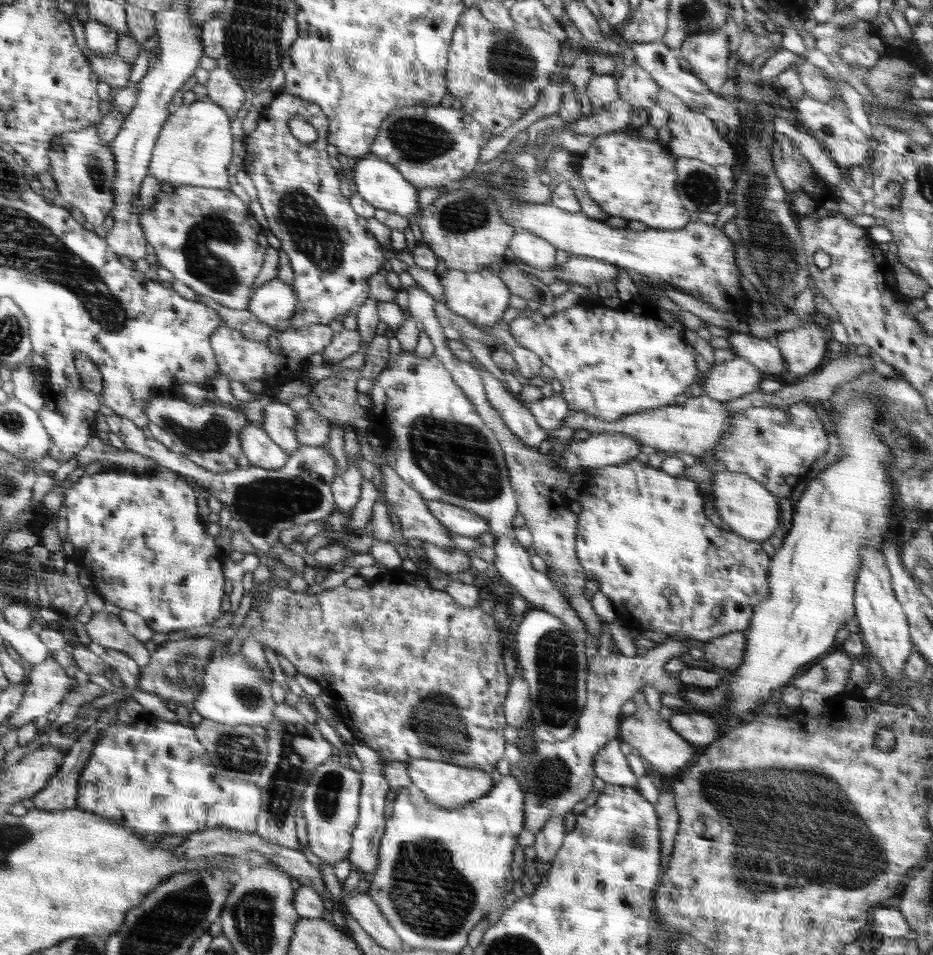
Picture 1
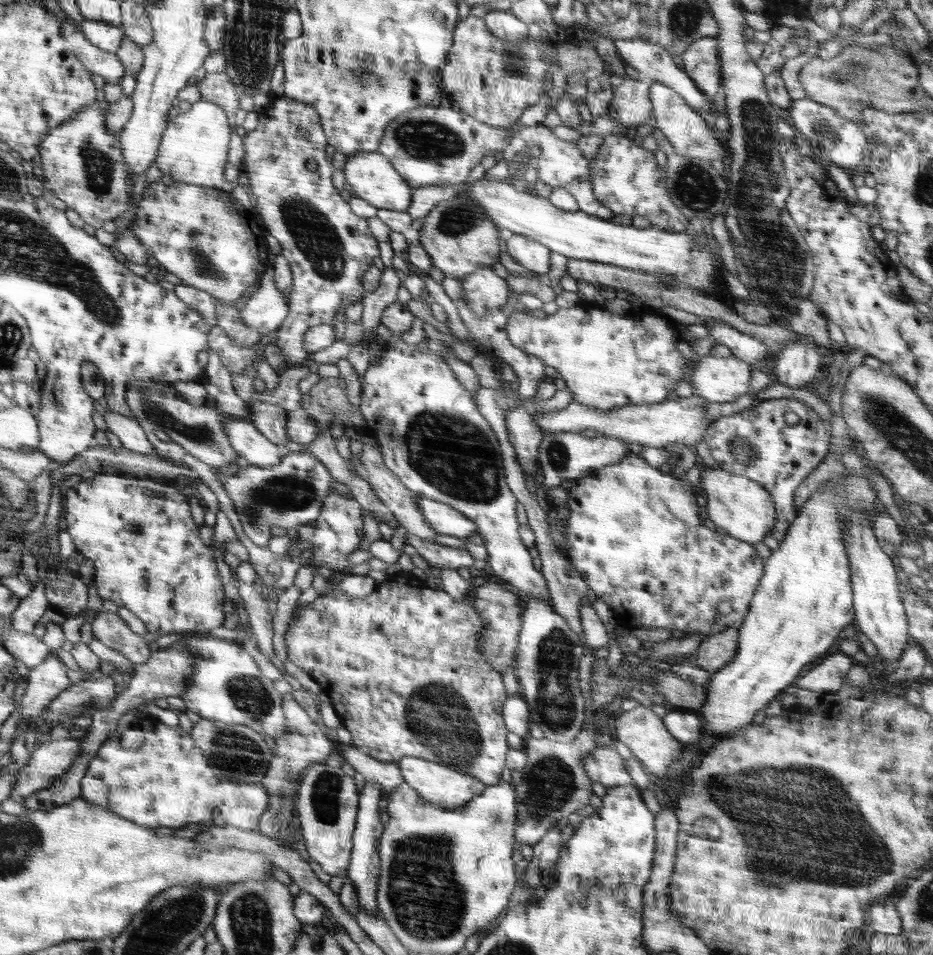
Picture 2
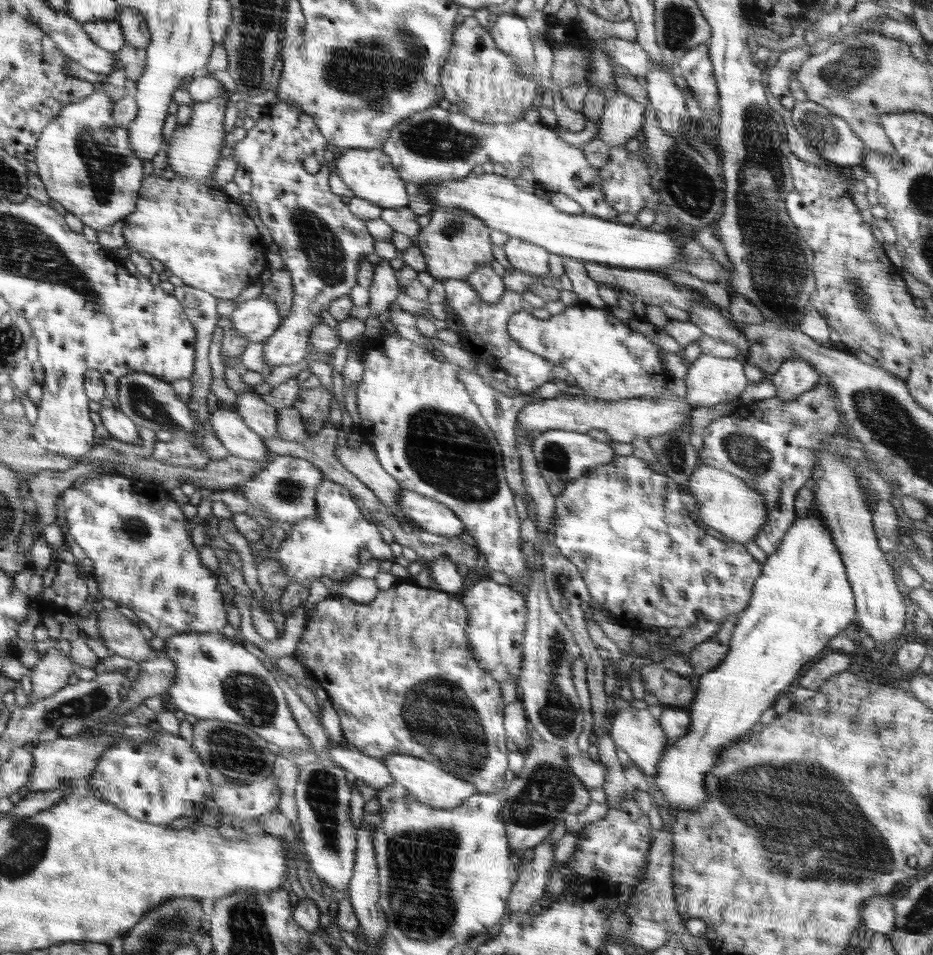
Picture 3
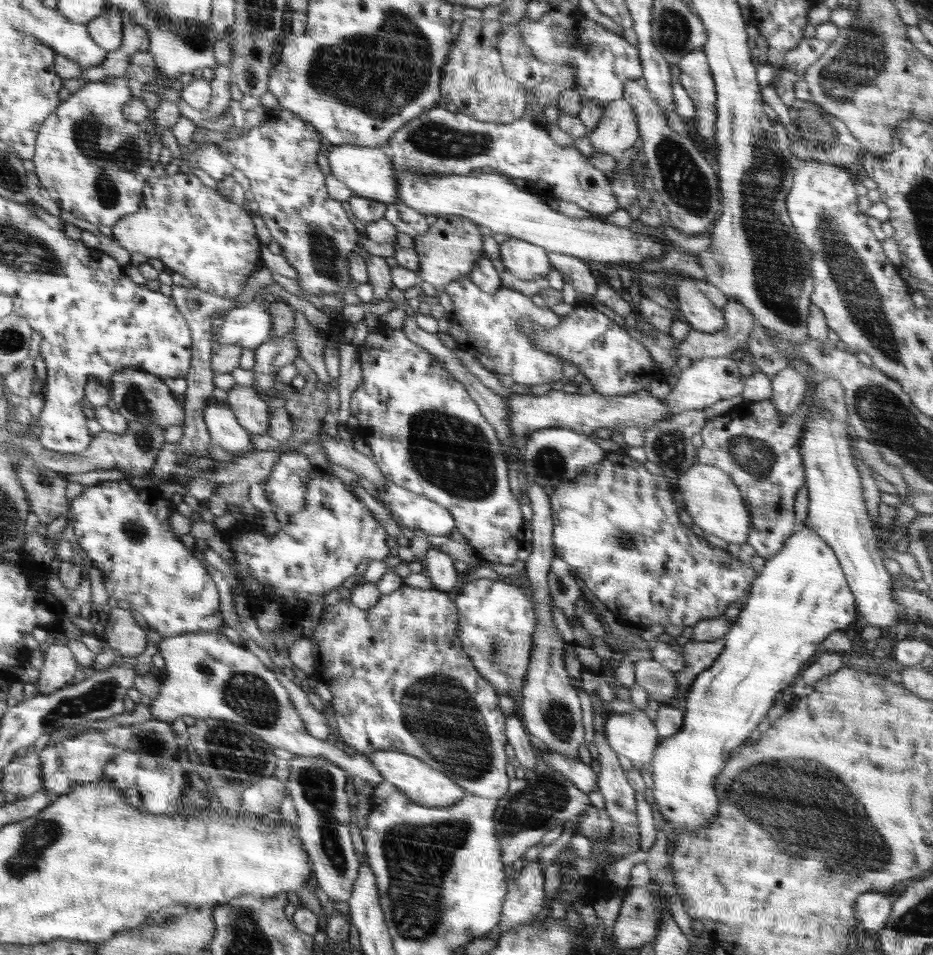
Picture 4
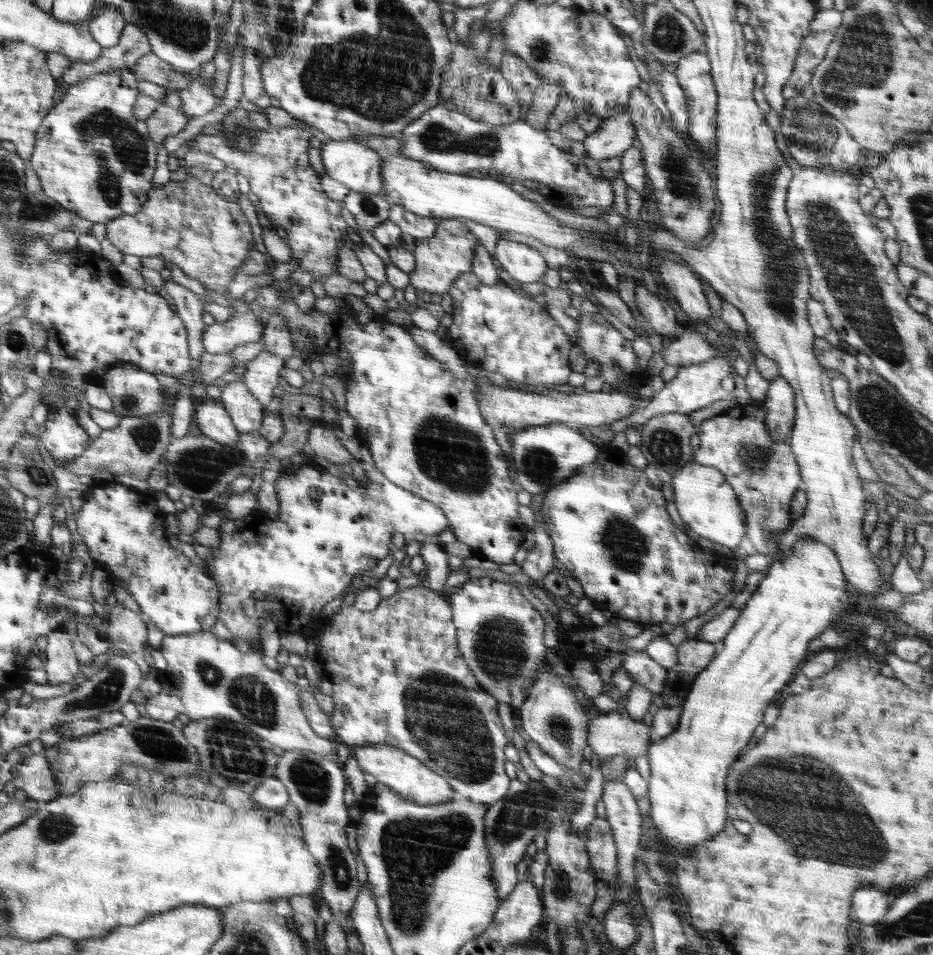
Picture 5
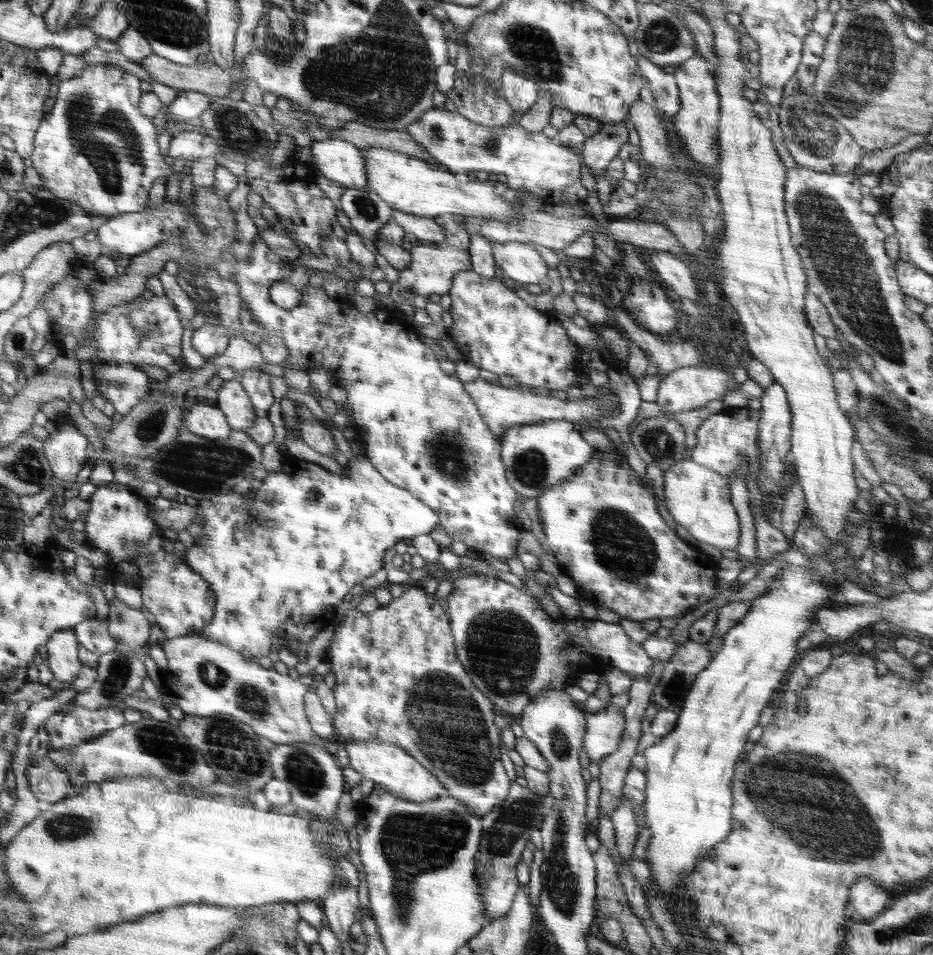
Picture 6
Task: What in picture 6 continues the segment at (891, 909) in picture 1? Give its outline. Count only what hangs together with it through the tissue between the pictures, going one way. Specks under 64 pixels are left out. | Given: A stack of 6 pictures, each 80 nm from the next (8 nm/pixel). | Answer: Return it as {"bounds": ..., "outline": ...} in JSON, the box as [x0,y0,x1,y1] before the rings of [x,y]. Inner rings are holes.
{"bounds":[848,876,891,922],"outline":[[[868,876],[860,878],[850,886],[848,902],[854,908],[856,920],[867,922],[877,917],[891,904],[888,890],[885,890],[876,880],[868,880]]]}

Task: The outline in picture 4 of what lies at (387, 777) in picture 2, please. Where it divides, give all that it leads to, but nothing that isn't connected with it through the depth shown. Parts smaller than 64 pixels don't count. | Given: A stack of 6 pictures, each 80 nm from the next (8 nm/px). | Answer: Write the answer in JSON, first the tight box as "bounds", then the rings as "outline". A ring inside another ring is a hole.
{"bounds":[149,632,385,787],"outline":[[[222,632],[164,637],[158,645],[169,675],[167,682],[161,686],[160,694],[149,706],[152,719],[166,723],[173,723],[183,716],[196,720],[230,720],[242,724],[247,731],[276,748],[296,755],[325,757],[336,761],[336,766],[342,767],[350,776],[356,775],[367,781],[372,787],[385,781],[369,755],[358,752],[358,755],[349,756],[345,751],[339,753],[332,739],[325,741],[310,736],[296,708],[292,706],[286,688],[276,680],[274,672],[268,670],[246,646],[232,643]]]}

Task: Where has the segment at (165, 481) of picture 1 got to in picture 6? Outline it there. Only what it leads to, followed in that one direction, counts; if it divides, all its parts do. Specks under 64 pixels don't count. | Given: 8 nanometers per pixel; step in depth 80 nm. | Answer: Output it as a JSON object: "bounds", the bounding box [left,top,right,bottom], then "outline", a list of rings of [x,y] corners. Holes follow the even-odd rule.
{"bounds":[85,482,217,638],"outline":[[[112,482],[98,487],[88,500],[90,511],[85,518],[87,544],[100,548],[112,557],[110,572],[126,575],[141,590],[143,605],[152,612],[156,624],[166,638],[196,634],[208,626],[215,614],[217,597],[210,581],[178,558],[173,552],[164,552],[154,517],[136,488]]]}

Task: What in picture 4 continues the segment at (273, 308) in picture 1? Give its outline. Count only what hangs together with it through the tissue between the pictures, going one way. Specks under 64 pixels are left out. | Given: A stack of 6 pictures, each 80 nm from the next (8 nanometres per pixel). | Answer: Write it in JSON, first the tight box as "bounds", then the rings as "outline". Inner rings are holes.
{"bounds":[211,299,272,349],"outline":[[[260,299],[251,301],[244,307],[234,307],[227,312],[225,322],[213,332],[211,341],[218,348],[227,344],[239,344],[255,349],[272,334],[272,317],[267,305]]]}

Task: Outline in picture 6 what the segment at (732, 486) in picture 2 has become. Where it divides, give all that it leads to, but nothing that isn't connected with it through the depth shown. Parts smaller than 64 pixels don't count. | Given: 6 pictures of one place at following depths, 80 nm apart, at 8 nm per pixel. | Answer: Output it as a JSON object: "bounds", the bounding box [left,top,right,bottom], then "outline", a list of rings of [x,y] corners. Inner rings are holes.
{"bounds":[663,456,740,549],"outline":[[[688,456],[676,462],[663,474],[664,498],[670,516],[701,545],[719,549],[734,549],[739,543],[740,525],[736,509],[731,504],[729,478],[705,468]]]}

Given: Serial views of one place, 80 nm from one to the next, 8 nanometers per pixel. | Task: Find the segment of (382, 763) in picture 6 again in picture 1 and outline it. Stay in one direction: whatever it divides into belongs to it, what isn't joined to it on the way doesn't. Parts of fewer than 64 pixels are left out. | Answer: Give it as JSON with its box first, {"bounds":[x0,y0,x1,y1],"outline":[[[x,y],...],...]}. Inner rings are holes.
{"bounds":[405,759,498,809],"outline":[[[408,759],[405,763],[411,783],[424,792],[428,801],[443,808],[460,809],[486,796],[498,780],[498,775],[488,774],[479,768],[464,768],[438,760]]]}

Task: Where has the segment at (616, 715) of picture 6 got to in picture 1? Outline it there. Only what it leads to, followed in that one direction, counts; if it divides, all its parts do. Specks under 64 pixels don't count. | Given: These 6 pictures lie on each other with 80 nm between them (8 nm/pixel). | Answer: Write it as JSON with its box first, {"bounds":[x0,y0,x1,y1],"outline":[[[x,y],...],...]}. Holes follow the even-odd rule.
{"bounds":[620,692,694,776],"outline":[[[638,692],[638,707],[632,716],[623,716],[620,723],[620,736],[622,741],[628,742],[658,776],[674,776],[678,768],[686,769],[692,764],[694,747],[688,741],[684,741],[680,735],[676,735],[670,728],[669,722],[660,717],[658,711],[650,709],[642,698],[642,692]]]}

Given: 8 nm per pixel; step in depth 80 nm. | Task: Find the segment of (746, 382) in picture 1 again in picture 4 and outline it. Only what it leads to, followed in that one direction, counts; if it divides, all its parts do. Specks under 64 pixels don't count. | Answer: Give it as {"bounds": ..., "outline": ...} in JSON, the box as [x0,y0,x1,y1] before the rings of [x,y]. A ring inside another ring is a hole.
{"bounds":[663,357,746,413],"outline":[[[704,357],[694,360],[691,366],[681,371],[676,386],[663,400],[672,413],[690,410],[703,410],[718,400],[728,400],[734,396],[744,395],[746,377],[738,371],[738,359],[730,357]]]}

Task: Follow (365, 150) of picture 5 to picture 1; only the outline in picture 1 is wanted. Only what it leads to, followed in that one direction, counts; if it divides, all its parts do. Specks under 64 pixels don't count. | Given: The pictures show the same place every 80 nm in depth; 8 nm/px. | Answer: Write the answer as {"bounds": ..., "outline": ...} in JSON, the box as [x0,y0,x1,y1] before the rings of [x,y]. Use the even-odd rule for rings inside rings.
{"bounds":[349,154,420,222],"outline":[[[370,154],[356,158],[353,172],[349,174],[349,177],[356,185],[356,193],[376,209],[400,214],[410,222],[414,222],[414,218],[420,210],[420,205],[418,205],[419,189],[406,181],[406,178],[398,173],[398,169],[389,162]]]}

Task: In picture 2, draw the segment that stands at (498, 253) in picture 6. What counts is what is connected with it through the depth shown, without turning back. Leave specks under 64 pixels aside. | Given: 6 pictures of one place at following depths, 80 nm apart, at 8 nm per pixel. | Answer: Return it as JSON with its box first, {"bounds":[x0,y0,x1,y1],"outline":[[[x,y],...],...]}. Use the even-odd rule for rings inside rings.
{"bounds":[507,234,552,274],"outline":[[[514,234],[507,242],[508,254],[520,266],[538,274],[547,274],[550,268],[552,251],[536,240]]]}

